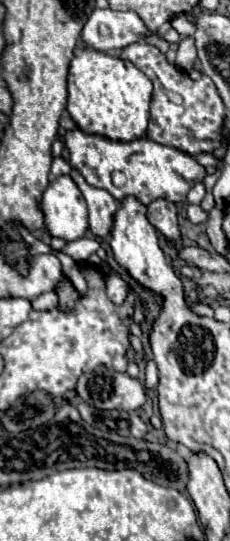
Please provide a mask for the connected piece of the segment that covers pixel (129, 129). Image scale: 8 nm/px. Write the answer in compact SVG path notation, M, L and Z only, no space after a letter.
M82 48L76 52L68 70L68 112L86 134L106 136L116 142L142 138L150 120L152 82L132 62L110 54Z

